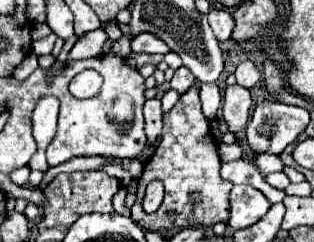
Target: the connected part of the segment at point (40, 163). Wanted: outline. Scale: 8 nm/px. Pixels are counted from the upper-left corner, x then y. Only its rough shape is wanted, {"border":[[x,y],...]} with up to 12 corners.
{"border":[[44,148],[32,156],[28,166],[30,170],[42,172],[49,165]]}

